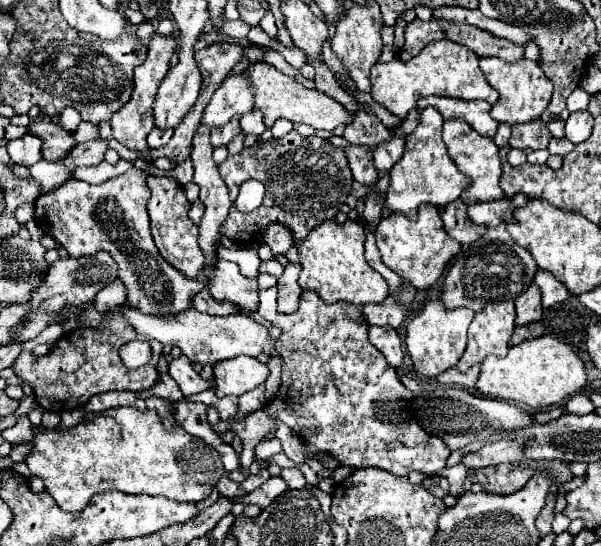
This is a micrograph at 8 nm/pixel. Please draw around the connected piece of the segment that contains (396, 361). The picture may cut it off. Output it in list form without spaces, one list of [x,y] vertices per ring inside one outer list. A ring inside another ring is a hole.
[[[370,326],[370,342],[386,356],[386,360],[394,366],[400,368],[402,366],[402,340],[398,336],[398,332],[394,328],[386,328],[386,326]]]

